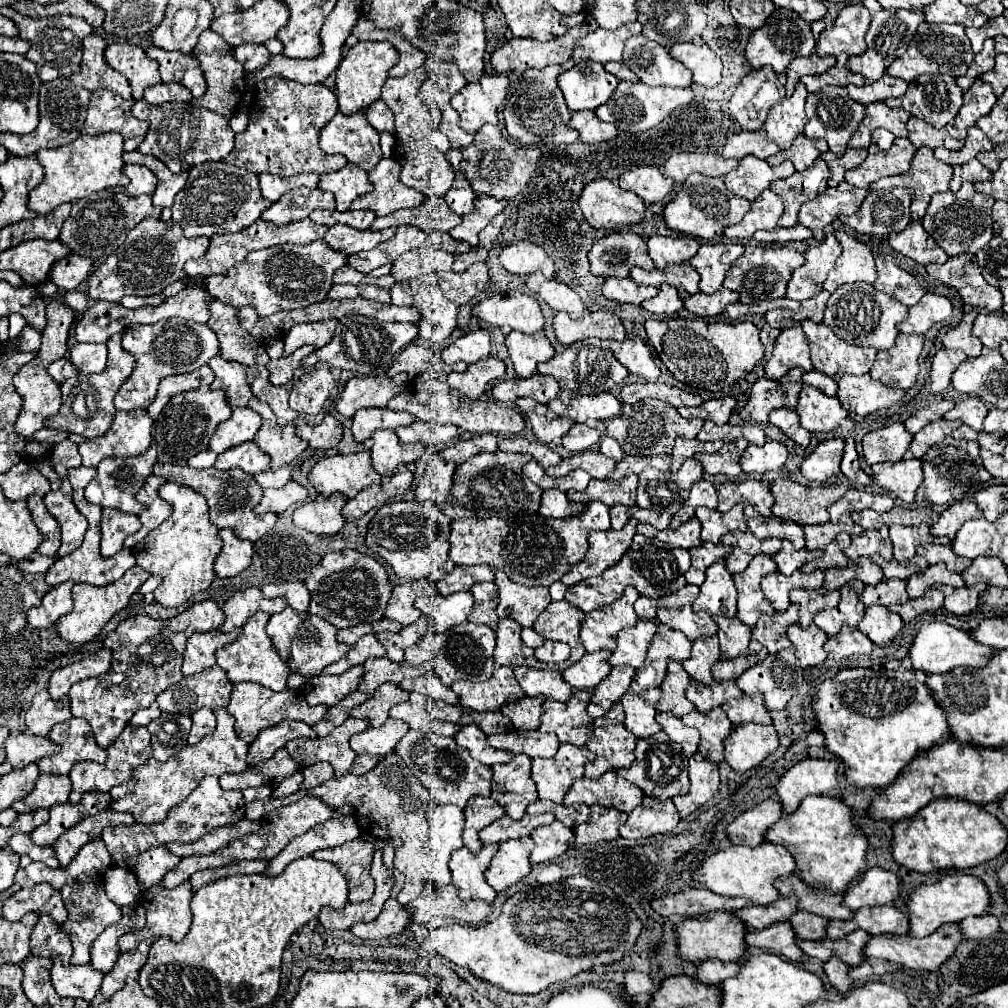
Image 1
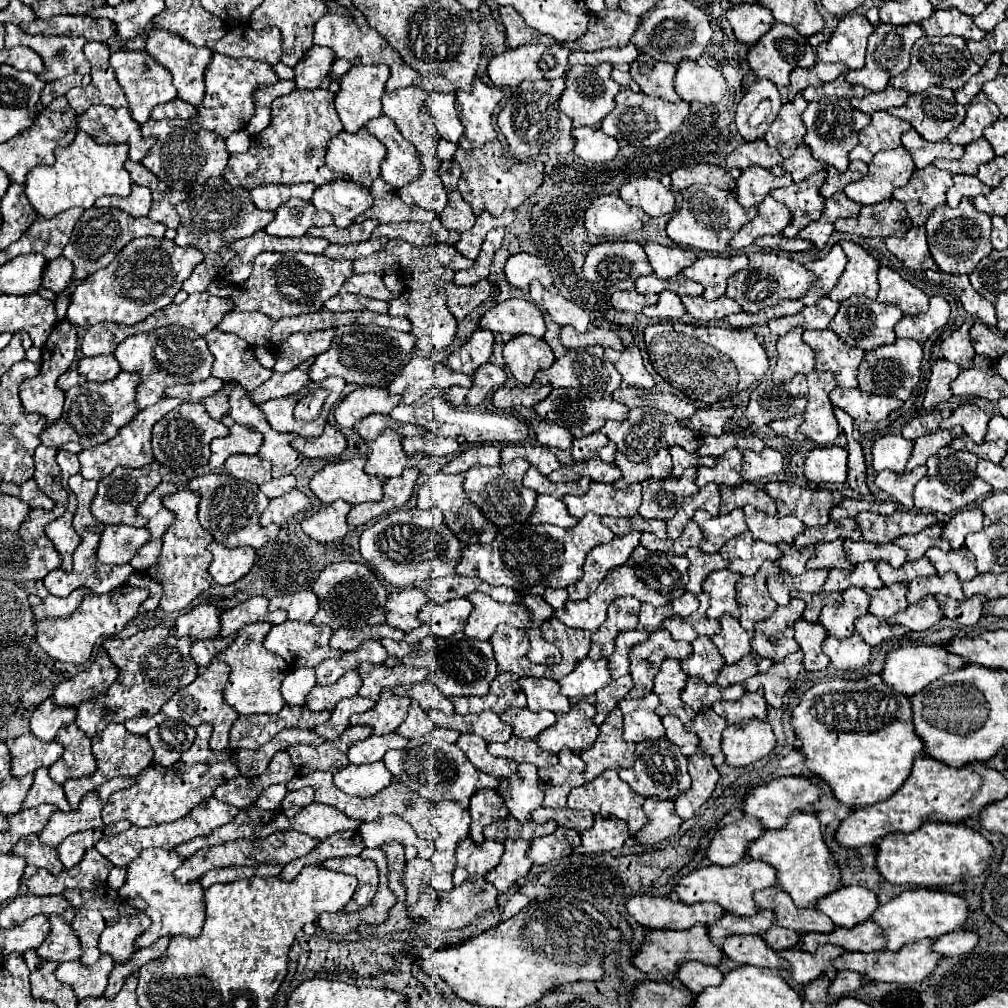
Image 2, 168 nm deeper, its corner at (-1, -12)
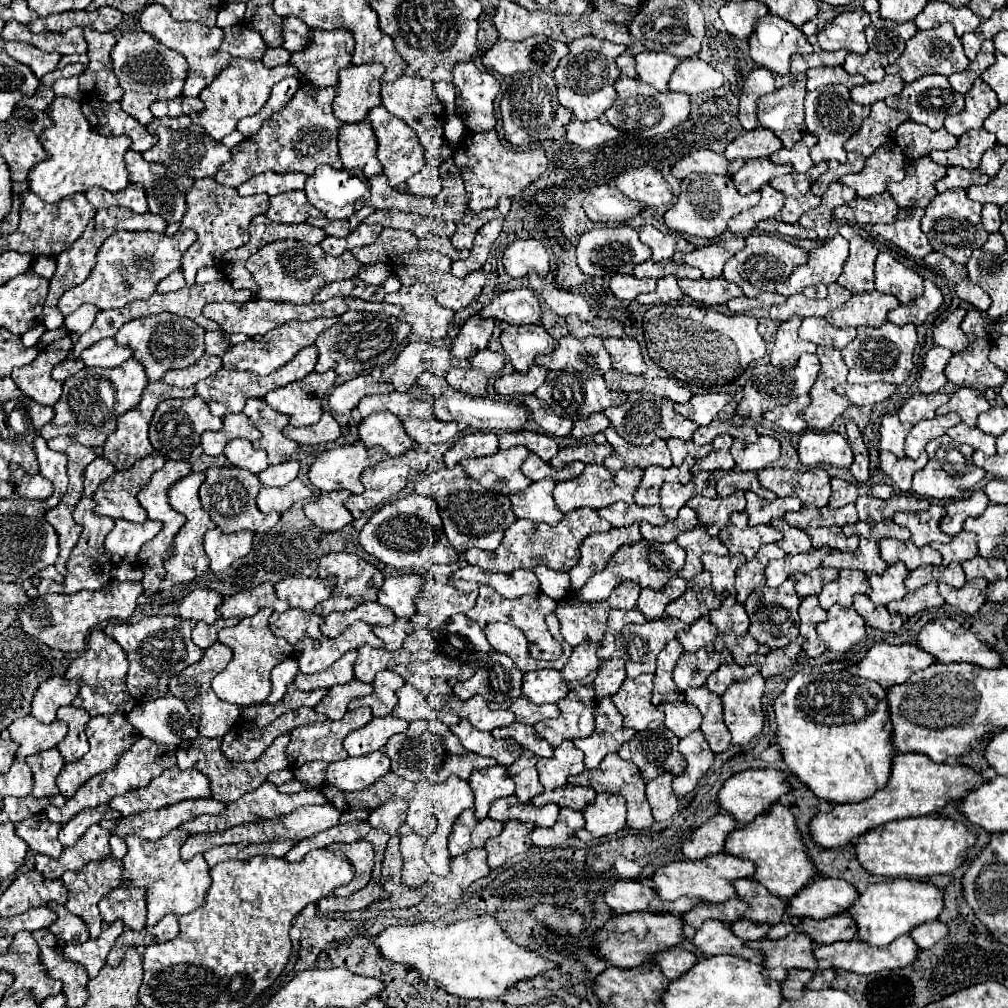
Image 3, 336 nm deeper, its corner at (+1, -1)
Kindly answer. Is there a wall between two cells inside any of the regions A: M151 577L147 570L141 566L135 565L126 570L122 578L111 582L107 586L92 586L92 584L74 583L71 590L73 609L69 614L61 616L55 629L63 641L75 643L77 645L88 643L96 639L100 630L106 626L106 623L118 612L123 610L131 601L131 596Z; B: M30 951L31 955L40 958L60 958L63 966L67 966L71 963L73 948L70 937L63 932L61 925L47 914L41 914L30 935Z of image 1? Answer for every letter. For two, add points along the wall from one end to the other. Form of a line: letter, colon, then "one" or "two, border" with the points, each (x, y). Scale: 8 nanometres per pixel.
A: one
B: one

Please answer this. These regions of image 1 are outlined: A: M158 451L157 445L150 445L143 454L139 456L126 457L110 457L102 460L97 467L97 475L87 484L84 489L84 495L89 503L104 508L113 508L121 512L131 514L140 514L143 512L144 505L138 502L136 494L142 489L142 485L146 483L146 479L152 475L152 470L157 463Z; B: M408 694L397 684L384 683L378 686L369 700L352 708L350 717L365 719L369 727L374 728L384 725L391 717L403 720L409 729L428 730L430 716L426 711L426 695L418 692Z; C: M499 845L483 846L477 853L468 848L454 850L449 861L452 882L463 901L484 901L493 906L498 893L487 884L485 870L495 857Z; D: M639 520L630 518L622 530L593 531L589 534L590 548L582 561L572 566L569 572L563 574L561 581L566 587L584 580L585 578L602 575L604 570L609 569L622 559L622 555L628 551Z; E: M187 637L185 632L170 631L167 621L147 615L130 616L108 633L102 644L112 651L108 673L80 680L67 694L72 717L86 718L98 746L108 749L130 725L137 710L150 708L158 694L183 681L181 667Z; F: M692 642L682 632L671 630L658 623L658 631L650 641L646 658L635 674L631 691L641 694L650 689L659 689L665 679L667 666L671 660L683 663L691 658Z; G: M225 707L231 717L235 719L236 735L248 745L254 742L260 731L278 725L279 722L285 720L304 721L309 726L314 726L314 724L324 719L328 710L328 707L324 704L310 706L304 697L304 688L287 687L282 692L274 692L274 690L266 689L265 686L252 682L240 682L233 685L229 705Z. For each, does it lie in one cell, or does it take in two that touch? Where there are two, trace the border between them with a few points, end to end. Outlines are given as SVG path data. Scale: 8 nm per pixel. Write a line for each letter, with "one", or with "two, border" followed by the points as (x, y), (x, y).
A: one
B: two, border (409, 696), (404, 701), (394, 705), (388, 711), (389, 716)
C: one
D: one
E: one
F: one
G: one

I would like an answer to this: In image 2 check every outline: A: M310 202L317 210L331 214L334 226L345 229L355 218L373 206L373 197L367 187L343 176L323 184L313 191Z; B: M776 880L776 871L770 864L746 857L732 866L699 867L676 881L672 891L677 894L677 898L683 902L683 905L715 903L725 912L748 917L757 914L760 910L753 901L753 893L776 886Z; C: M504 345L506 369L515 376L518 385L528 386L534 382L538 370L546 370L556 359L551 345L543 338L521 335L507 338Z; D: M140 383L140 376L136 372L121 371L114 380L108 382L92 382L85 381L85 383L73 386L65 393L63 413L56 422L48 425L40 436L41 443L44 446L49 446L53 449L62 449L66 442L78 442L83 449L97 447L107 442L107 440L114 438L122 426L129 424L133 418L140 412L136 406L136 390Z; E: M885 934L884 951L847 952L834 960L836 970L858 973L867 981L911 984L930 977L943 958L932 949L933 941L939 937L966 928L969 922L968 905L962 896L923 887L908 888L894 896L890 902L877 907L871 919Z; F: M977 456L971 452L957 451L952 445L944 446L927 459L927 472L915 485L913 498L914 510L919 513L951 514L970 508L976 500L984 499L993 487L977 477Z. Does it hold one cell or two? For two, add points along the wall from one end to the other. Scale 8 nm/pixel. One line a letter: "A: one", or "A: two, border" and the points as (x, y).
A: one
B: one
C: one
D: one
E: two, border (933, 940), (924, 937), (918, 941), (909, 941), (895, 951), (884, 951)
F: one

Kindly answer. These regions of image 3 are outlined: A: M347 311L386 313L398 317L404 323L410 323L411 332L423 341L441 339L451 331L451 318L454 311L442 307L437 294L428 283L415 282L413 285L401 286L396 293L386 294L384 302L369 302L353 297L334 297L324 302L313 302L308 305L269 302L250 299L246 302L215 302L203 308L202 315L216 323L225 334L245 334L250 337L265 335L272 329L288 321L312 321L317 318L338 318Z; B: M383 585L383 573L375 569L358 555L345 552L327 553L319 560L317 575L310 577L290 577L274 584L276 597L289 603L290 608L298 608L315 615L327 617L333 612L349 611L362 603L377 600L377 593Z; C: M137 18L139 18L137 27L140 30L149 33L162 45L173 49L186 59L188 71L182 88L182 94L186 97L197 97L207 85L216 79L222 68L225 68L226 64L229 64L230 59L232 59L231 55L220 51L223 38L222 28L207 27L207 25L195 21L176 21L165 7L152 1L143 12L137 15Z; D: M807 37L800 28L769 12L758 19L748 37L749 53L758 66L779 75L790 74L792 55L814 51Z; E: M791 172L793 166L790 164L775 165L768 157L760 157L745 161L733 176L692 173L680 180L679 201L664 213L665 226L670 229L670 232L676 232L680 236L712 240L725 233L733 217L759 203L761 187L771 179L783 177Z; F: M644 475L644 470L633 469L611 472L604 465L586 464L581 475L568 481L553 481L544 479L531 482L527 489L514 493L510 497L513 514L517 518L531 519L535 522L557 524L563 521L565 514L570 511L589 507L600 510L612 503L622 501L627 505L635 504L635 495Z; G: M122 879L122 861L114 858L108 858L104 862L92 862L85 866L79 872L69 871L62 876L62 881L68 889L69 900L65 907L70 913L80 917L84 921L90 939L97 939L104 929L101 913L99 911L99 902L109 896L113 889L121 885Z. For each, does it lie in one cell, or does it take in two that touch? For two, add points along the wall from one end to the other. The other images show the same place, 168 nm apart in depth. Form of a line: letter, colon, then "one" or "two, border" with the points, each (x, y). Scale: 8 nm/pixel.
A: two, border (383, 302), (398, 304), (400, 306), (398, 316)
B: two, border (315, 576), (321, 578), (332, 576), (335, 579), (335, 584), (330, 595), (314, 611)
C: one
D: one
E: two, border (732, 176), (731, 179), (734, 187), (741, 194), (753, 191), (759, 192)
F: two, border (556, 482), (552, 497), (554, 504), (564, 514)
G: one

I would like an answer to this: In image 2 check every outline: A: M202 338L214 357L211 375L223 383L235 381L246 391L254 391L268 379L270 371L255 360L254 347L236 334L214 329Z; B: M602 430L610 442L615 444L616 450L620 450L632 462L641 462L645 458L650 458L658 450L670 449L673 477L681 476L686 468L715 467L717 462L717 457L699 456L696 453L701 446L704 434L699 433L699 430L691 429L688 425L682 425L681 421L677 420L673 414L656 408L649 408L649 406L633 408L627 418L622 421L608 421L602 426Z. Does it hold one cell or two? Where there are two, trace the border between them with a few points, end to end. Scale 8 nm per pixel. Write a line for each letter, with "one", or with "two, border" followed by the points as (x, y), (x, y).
A: one
B: two, border (669, 448), (673, 445), (678, 445), (695, 453)

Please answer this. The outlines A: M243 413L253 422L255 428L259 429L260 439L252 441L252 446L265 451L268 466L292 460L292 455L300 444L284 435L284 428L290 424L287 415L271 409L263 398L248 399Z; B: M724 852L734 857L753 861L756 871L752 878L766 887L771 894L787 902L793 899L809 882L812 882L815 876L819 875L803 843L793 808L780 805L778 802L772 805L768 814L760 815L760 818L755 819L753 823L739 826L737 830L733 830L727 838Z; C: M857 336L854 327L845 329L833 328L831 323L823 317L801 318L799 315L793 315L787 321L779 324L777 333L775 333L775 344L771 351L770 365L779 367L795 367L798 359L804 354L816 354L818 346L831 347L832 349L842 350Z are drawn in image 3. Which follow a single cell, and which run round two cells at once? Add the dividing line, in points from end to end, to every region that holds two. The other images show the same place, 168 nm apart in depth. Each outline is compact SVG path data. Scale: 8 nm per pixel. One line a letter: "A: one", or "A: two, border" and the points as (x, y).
A: one
B: one
C: two, border (802, 318), (797, 329), (798, 334), (804, 340), (811, 341), (817, 346)

